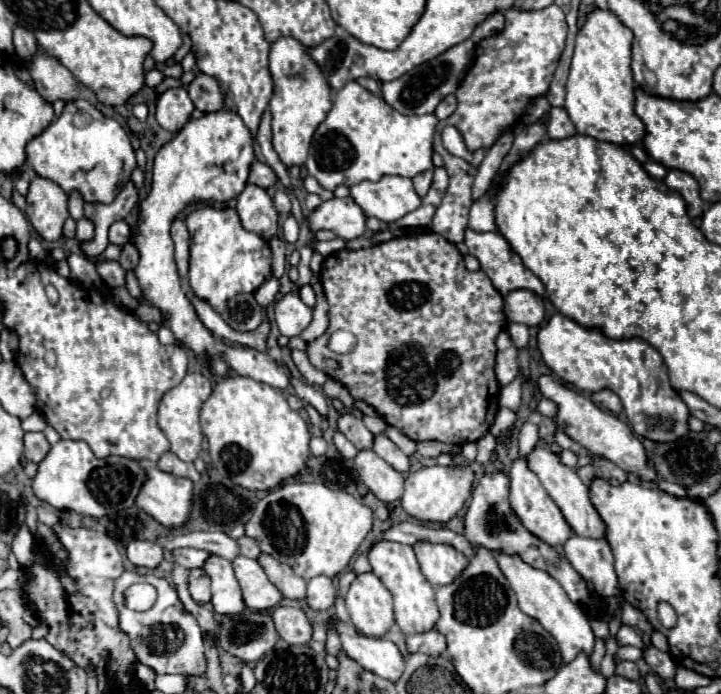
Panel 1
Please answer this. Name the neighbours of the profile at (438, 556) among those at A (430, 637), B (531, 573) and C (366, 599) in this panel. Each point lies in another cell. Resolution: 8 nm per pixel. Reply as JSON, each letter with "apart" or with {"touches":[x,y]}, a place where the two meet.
{"A":"apart","B":"apart","C":"apart"}

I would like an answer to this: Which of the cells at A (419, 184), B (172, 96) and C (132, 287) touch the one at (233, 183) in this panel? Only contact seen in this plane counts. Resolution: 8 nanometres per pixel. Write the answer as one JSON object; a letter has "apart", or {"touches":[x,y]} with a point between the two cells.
{"A":"apart","B":{"touches":[183,125]},"C":{"touches":[138,285]}}

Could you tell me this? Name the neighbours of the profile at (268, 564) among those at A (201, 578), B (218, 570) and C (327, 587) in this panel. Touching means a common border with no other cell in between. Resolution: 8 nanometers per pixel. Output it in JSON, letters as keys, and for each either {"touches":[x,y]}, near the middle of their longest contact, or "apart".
{"A":"apart","B":"apart","C":{"touches":[305,589]}}

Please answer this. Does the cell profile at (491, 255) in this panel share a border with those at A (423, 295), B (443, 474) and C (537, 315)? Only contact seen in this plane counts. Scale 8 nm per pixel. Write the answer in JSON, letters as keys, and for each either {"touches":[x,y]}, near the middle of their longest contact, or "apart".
{"A":{"touches":[492,282]},"B":"apart","C":{"touches":[525,289]}}

